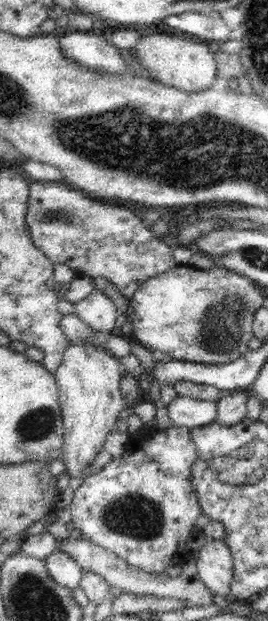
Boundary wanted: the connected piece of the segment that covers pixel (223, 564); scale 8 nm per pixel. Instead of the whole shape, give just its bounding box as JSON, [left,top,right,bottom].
[194,540,233,597]

